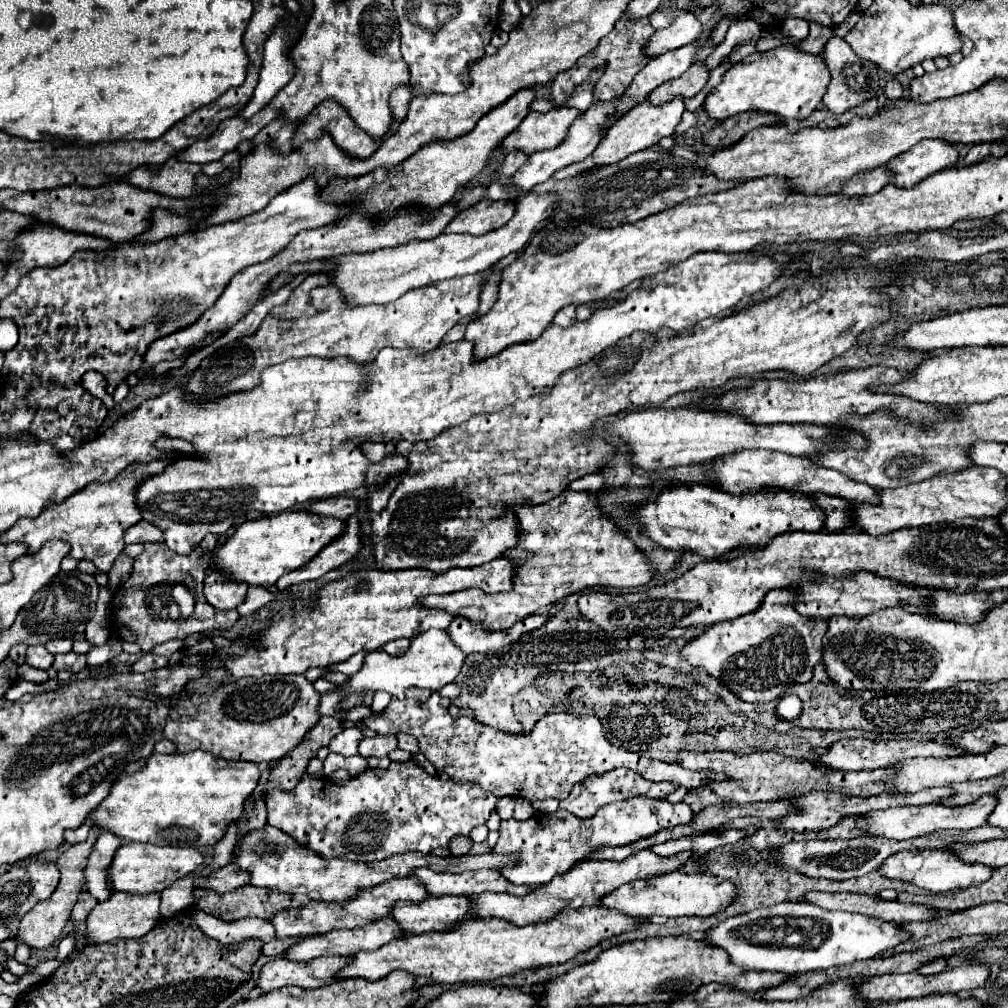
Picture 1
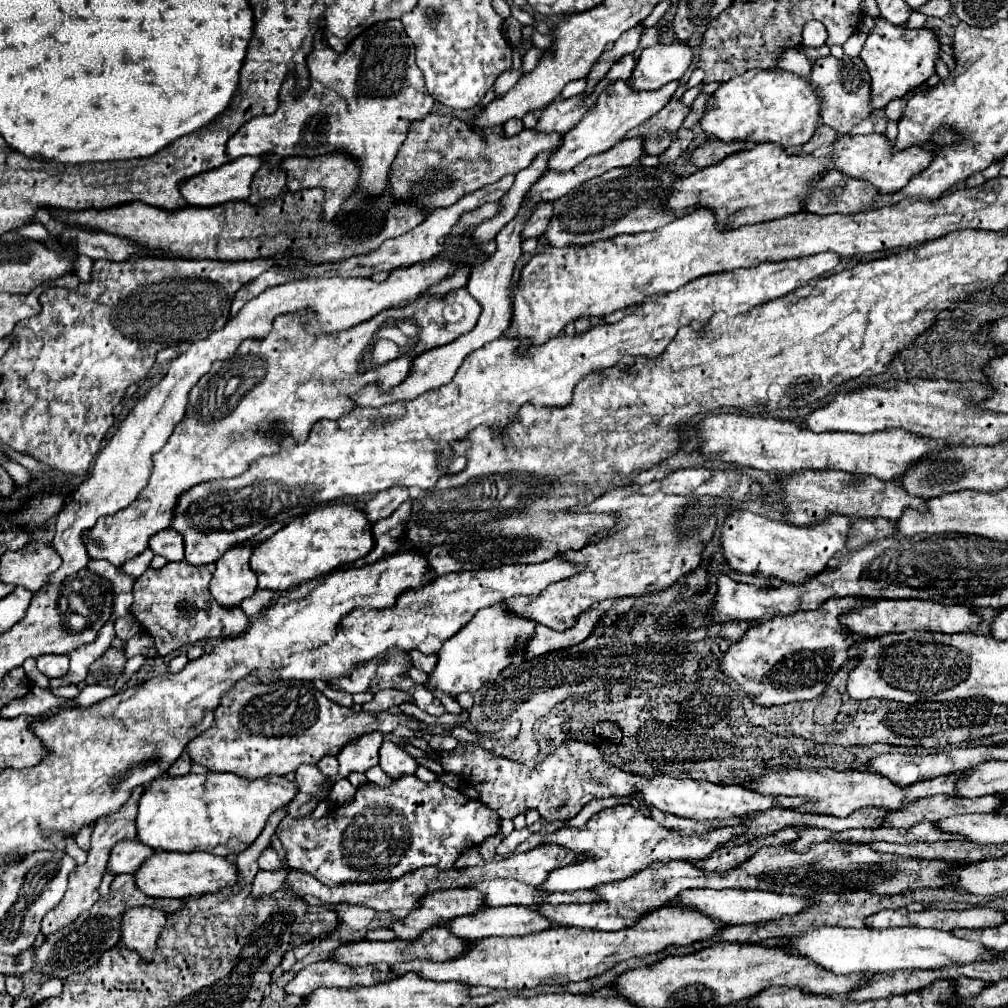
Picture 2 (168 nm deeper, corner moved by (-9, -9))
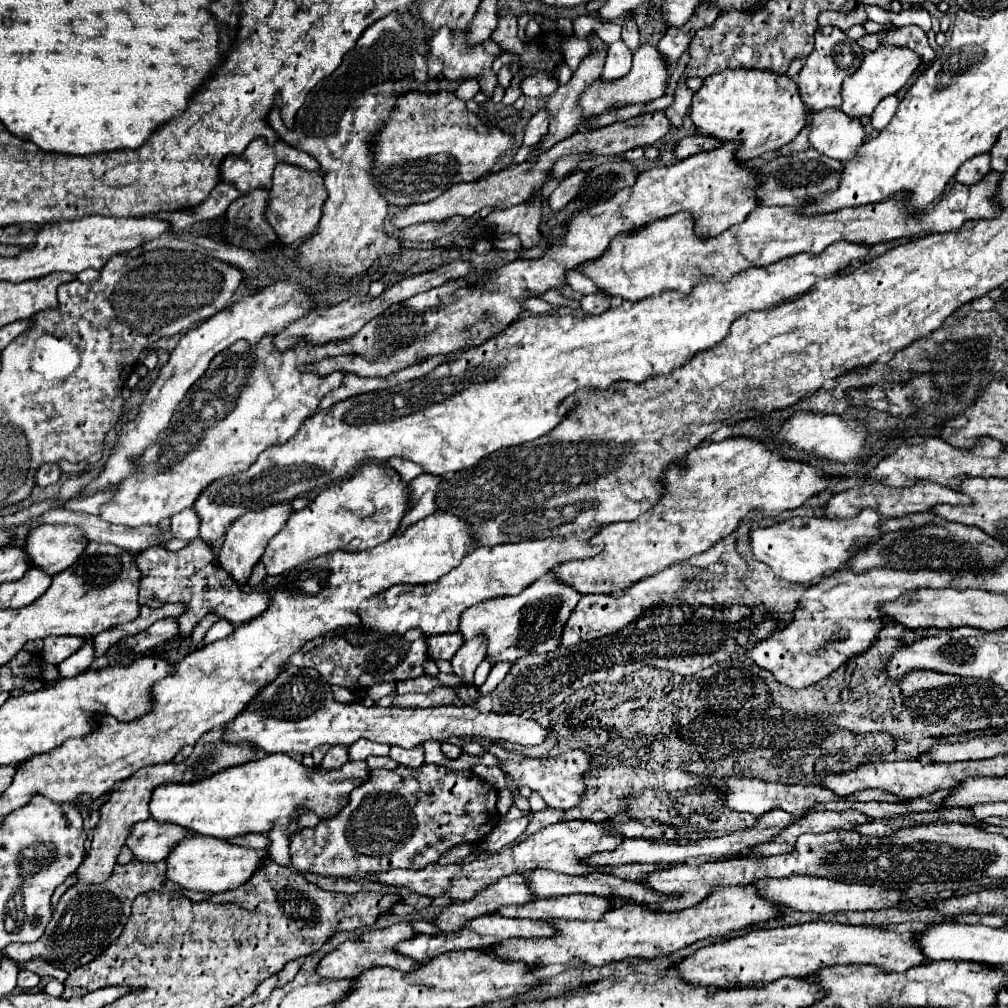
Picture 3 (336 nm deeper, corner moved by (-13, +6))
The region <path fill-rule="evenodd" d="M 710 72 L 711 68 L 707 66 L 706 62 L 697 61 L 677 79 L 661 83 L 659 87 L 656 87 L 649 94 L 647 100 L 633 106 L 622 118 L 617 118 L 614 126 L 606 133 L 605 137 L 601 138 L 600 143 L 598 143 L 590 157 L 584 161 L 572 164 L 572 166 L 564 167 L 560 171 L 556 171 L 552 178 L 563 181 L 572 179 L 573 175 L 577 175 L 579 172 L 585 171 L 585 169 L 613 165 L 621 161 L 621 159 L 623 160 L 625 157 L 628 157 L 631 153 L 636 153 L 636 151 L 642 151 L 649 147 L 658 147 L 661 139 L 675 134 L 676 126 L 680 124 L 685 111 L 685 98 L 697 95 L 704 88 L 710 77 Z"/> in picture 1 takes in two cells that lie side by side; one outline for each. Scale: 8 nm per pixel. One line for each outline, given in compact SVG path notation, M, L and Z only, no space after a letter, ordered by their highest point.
M697 61L687 69L683 75L677 79L671 79L661 83L649 94L649 101L652 105L660 106L662 103L671 101L671 99L681 96L681 98L693 97L704 88L710 77L711 68L706 62Z
M677 96L669 102L662 103L660 106L652 105L649 99L643 103L639 103L639 105L633 106L622 118L617 118L614 126L606 133L605 137L601 138L600 143L598 143L590 157L584 161L572 164L572 166L564 167L560 171L556 171L556 174L552 175L552 178L563 181L572 179L573 175L577 175L579 172L585 171L585 169L613 165L621 161L621 159L623 160L625 157L628 157L631 153L636 153L636 151L642 151L649 147L658 147L661 139L675 134L676 126L680 124L683 112L685 111L684 101L685 98Z

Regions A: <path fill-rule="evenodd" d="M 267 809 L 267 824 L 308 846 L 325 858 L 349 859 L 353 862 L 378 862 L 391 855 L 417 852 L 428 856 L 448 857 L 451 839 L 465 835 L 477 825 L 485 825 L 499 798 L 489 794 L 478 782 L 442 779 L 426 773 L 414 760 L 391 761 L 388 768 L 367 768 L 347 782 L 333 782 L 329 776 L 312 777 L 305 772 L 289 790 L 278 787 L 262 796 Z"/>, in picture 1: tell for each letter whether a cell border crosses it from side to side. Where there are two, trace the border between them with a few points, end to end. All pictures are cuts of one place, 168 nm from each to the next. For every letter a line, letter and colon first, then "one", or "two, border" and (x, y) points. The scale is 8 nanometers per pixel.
A: one

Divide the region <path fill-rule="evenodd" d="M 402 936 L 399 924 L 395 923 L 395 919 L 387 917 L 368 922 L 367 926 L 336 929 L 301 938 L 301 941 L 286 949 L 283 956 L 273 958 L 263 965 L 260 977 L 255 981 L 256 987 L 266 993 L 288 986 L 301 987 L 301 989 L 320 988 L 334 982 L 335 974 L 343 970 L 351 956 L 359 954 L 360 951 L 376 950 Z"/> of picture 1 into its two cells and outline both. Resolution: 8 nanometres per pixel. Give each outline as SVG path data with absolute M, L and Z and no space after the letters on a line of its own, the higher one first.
M381 918L375 922L368 922L367 926L353 927L353 929L336 929L327 931L323 934L311 935L301 938L301 941L291 945L283 953L283 957L291 961L306 962L324 955L353 956L359 954L360 951L376 950L379 947L392 942L393 939L399 939L403 936L400 931L399 924L395 923L395 919Z
M324 955L310 961L297 962L279 956L268 961L260 969L260 977L258 977L258 981L255 981L256 987L259 987L266 993L288 986L301 987L301 989L320 988L323 985L334 982L335 974L339 970L343 970L345 965L349 963L349 958L349 956Z

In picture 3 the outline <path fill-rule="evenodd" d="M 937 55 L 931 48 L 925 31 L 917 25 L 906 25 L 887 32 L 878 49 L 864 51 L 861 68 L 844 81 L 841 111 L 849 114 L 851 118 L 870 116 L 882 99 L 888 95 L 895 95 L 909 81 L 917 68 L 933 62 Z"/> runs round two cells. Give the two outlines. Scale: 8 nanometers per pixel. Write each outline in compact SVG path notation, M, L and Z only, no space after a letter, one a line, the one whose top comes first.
M906 25L901 28L894 28L890 32L887 32L881 43L912 49L913 52L921 56L923 65L933 62L938 55L936 51L931 48L925 31L917 25Z
M882 44L874 51L864 51L863 64L854 75L844 81L841 111L851 118L870 116L877 104L888 95L895 95L923 65L921 56L908 47Z

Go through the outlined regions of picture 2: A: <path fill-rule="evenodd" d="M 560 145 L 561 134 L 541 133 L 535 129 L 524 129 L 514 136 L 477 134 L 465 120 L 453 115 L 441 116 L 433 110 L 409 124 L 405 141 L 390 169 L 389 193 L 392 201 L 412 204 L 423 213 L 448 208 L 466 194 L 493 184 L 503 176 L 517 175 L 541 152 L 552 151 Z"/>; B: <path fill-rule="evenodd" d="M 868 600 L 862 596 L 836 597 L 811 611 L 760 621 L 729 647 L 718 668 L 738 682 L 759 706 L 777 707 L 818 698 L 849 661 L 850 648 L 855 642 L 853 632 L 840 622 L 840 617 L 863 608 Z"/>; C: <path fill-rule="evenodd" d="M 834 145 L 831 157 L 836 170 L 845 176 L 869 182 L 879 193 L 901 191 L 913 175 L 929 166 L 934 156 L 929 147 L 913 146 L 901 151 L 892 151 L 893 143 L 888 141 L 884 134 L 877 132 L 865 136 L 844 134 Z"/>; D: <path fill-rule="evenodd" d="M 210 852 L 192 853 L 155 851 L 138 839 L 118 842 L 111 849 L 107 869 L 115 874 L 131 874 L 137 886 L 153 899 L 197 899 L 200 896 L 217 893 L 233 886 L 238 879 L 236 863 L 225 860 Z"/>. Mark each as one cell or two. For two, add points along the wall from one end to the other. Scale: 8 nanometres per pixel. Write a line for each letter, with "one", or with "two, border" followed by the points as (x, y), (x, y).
A: one
B: one
C: one
D: two, border (155, 852), (143, 863), (134, 874)

